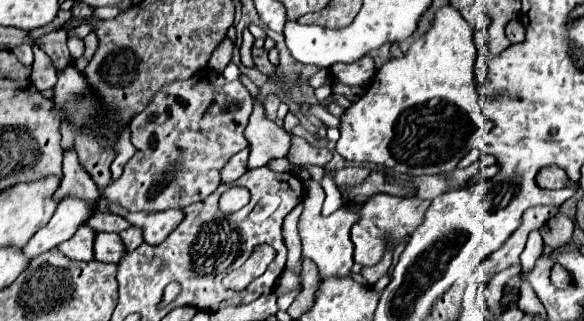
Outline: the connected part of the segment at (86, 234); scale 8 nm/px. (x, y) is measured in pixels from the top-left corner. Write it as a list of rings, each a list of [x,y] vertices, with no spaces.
[[[81,226],[81,230],[77,230],[73,238],[69,238],[65,244],[59,244],[57,250],[69,256],[71,260],[91,262],[93,260],[93,236],[95,232],[89,226]]]

